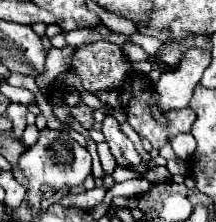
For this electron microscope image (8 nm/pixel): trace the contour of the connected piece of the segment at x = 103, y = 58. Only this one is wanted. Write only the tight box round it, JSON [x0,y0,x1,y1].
[71,40,131,94]

